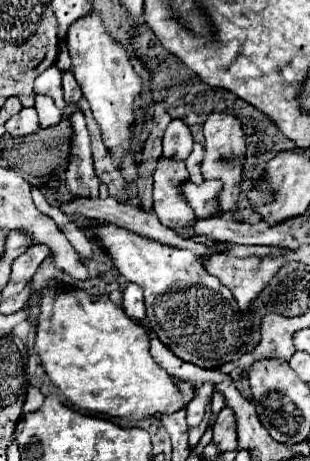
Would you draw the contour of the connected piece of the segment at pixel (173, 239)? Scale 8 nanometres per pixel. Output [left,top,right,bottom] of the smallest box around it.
[61,196,211,262]

